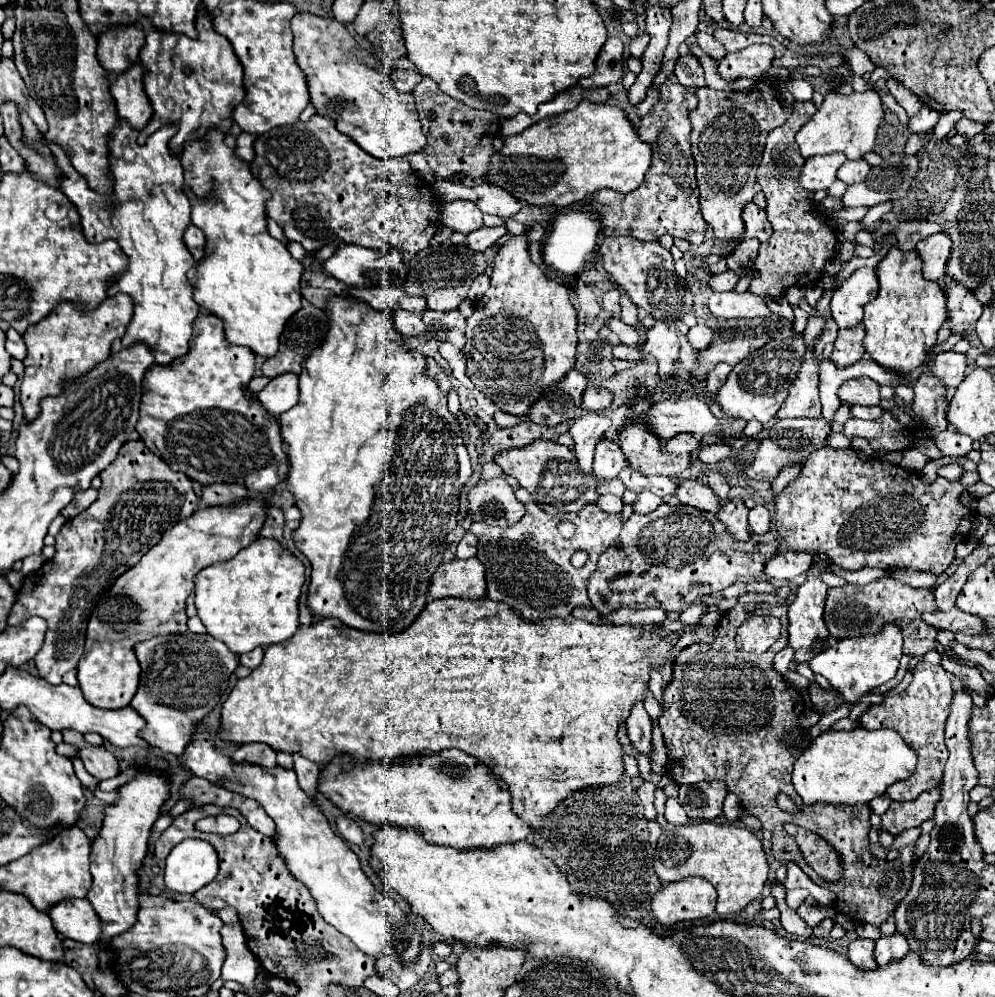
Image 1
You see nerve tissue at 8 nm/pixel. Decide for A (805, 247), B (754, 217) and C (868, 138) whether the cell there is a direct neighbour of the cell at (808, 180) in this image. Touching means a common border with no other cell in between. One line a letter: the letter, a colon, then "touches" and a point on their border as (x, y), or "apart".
A: touches (798, 179)
B: apart
C: touches (828, 154)

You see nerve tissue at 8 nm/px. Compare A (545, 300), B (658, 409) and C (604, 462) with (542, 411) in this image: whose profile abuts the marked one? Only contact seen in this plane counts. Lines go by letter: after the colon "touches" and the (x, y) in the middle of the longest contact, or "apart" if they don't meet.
A: touches (544, 391)
B: apart
C: apart

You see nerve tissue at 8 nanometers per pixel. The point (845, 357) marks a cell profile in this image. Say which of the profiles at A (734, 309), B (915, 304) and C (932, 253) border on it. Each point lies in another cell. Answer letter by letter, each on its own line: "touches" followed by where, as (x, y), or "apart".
A: apart
B: touches (864, 336)
C: apart

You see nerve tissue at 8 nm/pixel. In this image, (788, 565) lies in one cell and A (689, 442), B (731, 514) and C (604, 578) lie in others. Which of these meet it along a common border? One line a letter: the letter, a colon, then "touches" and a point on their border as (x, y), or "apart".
A: apart
B: apart
C: touches (768, 561)

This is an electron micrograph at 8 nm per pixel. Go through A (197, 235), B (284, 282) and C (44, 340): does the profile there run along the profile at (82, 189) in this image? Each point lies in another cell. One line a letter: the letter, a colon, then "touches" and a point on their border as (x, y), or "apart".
A: touches (186, 245)
B: touches (185, 189)
C: touches (129, 320)

